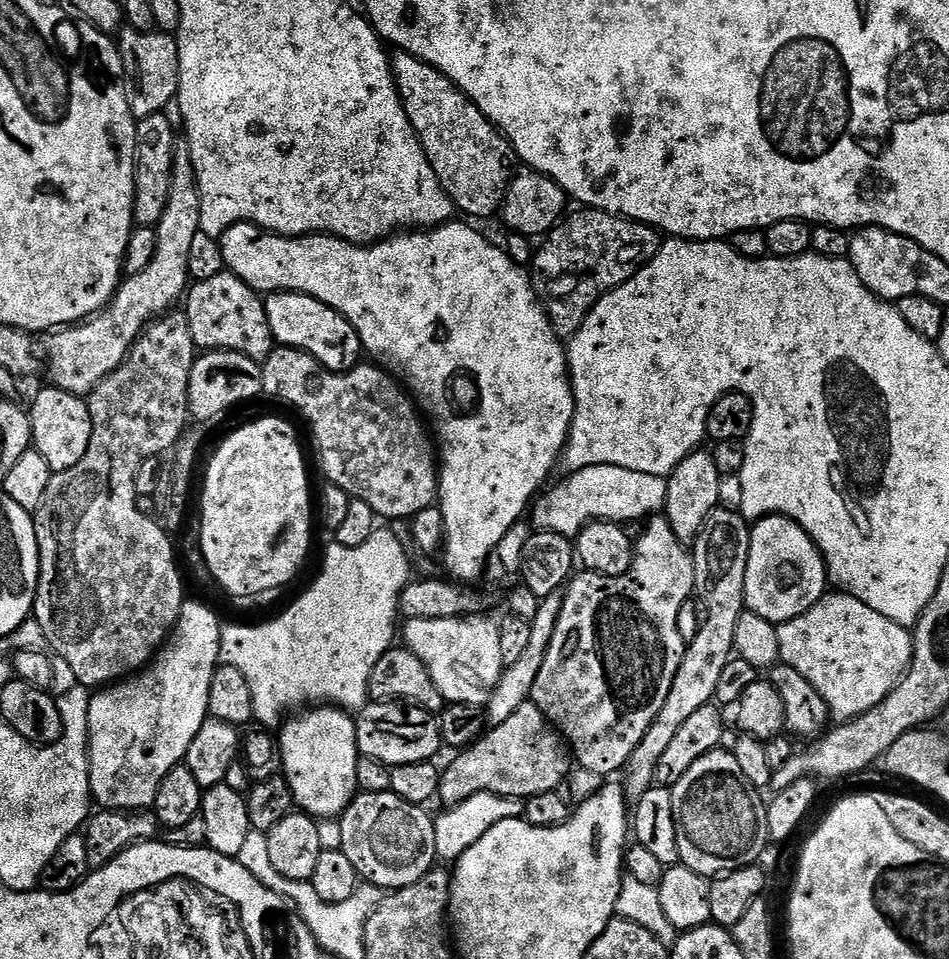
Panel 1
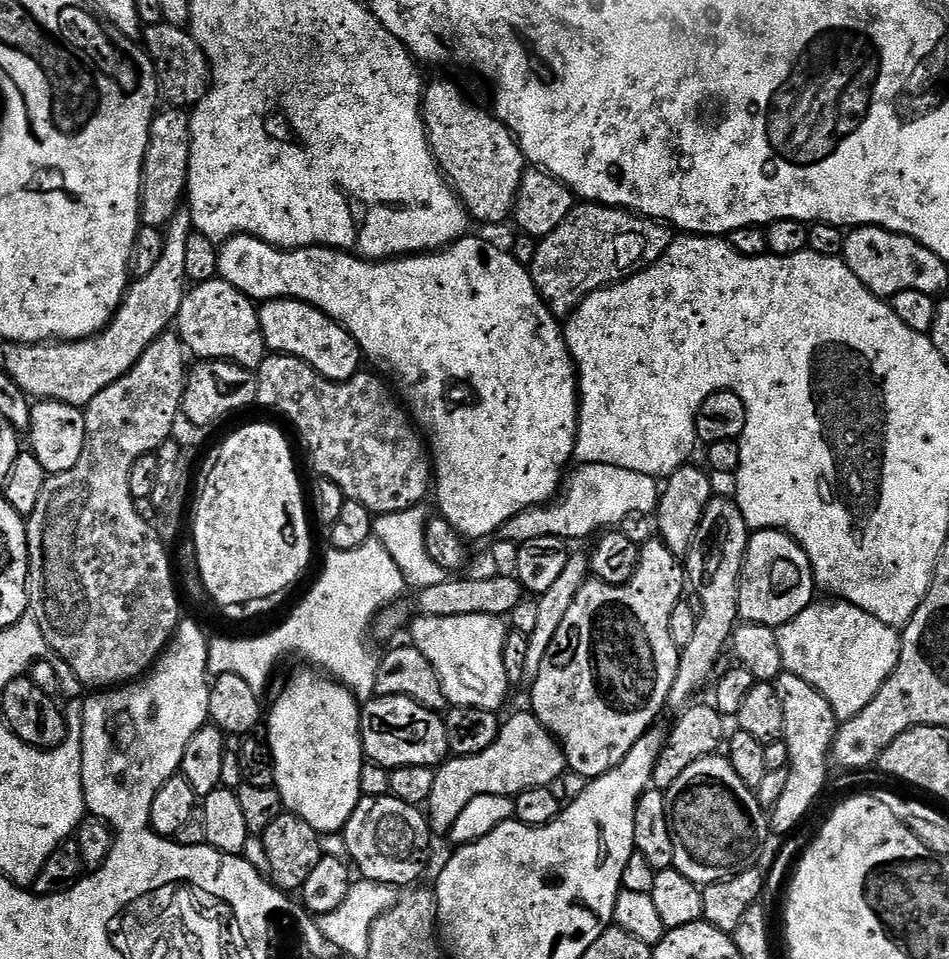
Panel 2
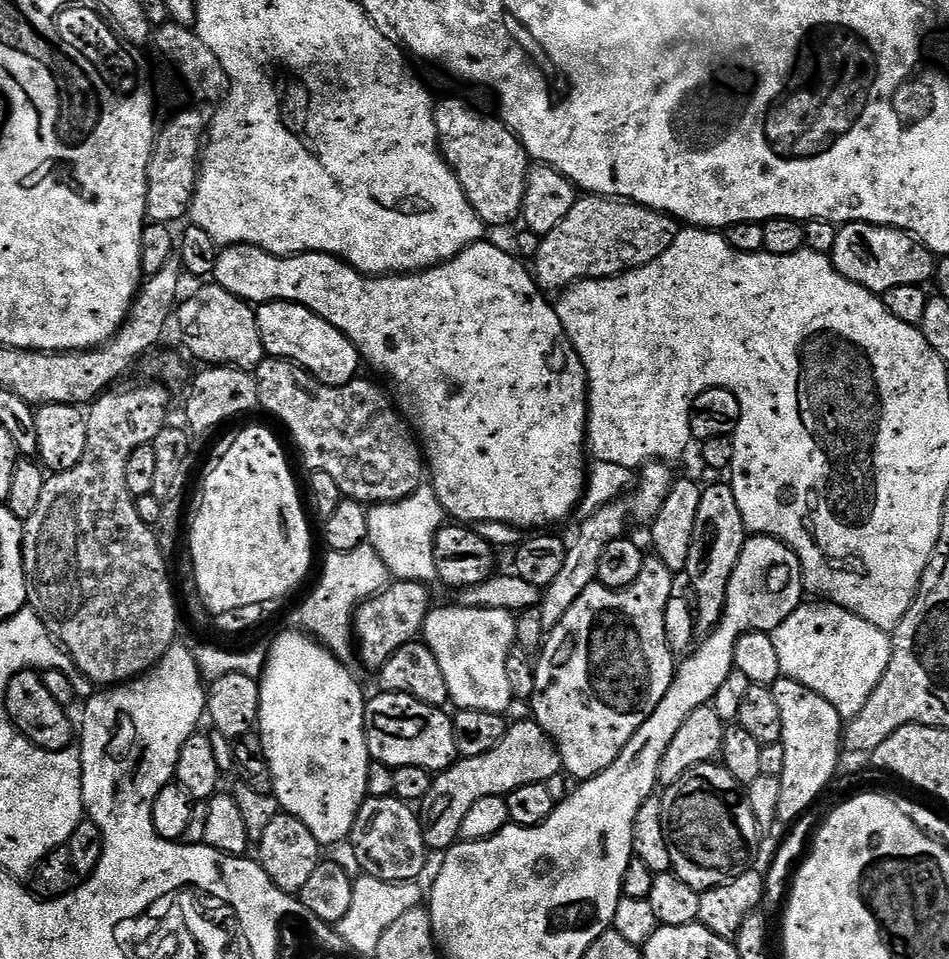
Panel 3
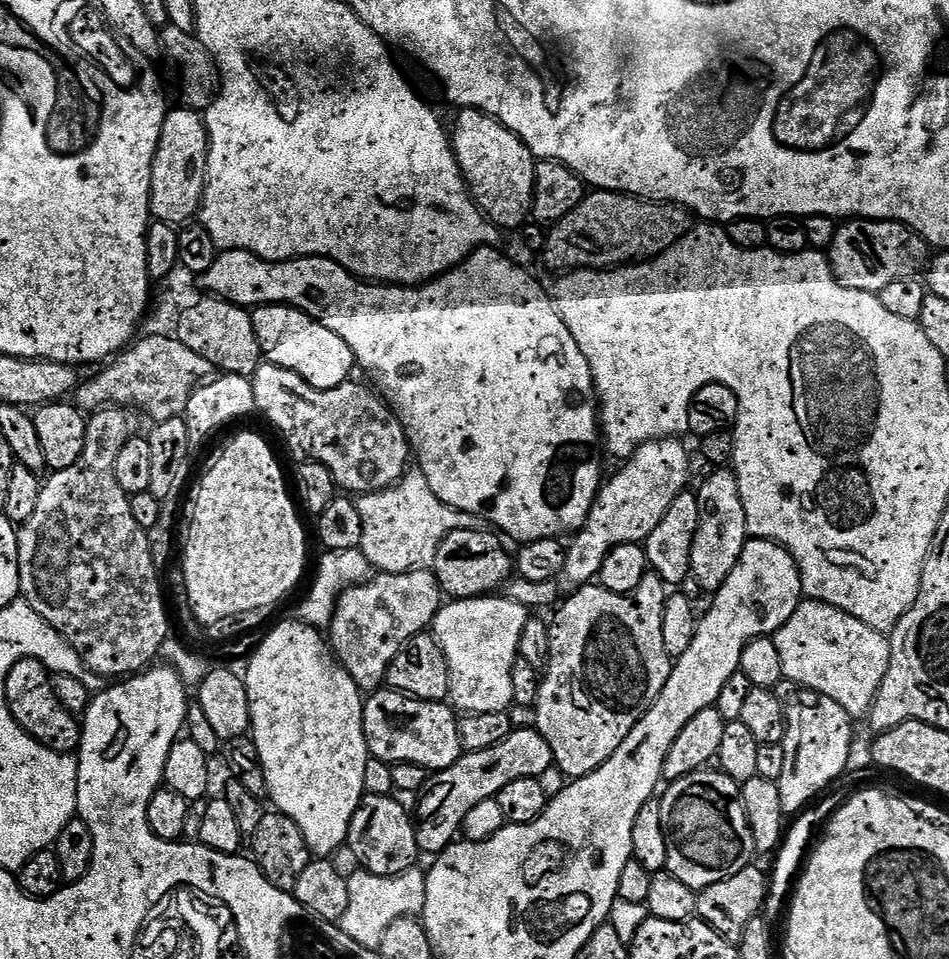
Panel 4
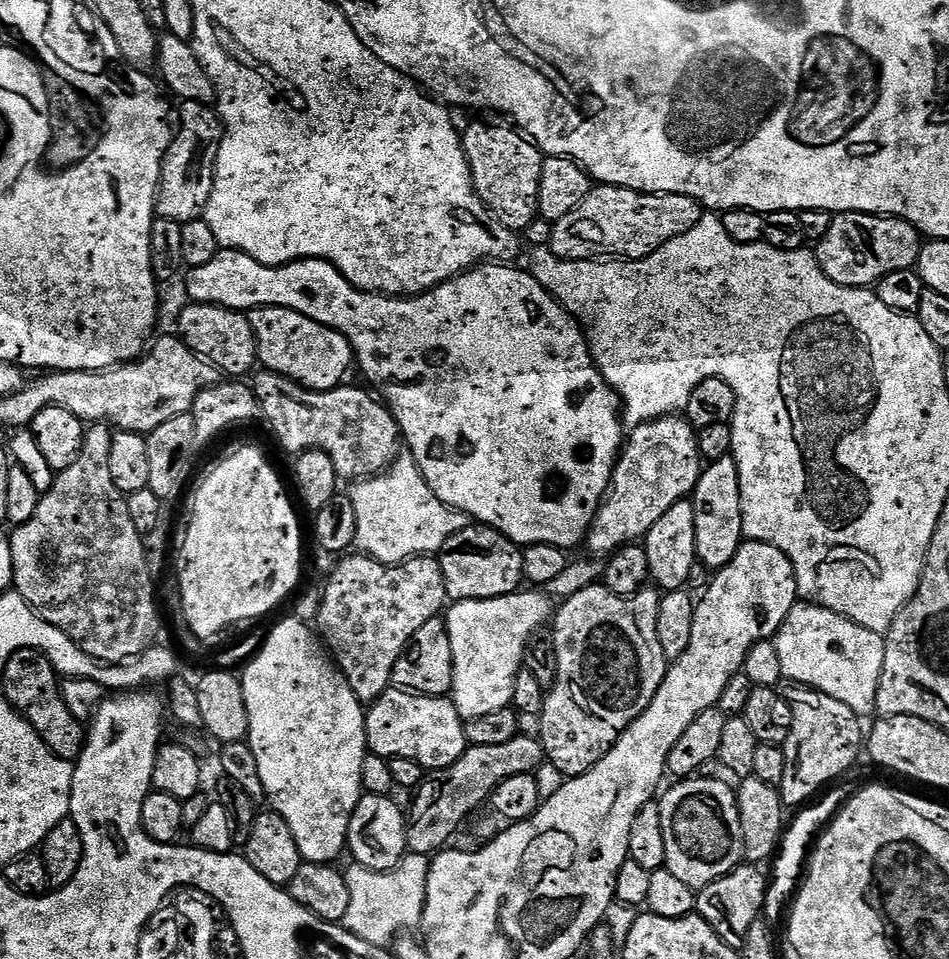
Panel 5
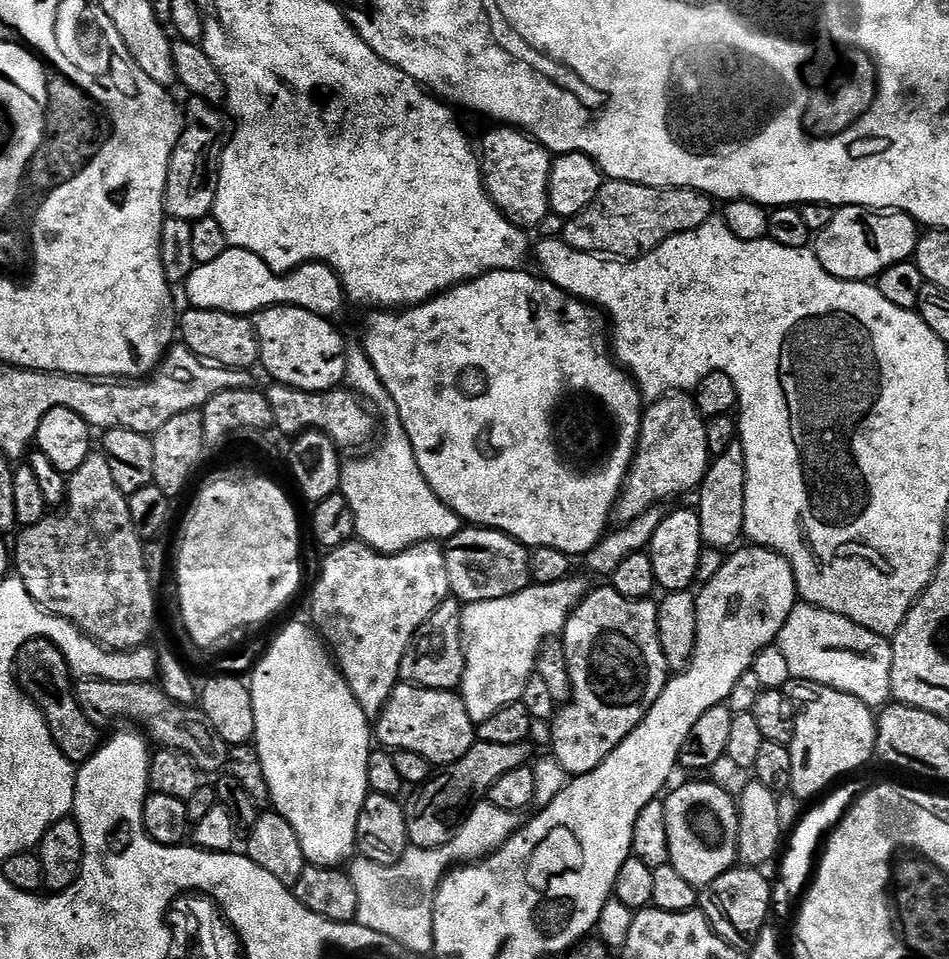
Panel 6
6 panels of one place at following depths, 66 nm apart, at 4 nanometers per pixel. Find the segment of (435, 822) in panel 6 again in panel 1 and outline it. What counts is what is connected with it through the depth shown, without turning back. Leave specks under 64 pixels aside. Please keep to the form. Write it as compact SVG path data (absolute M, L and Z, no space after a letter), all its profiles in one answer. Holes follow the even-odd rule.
M529 702L518 706L506 722L485 731L472 747L457 755L450 768L440 774L438 800L441 805L451 806L483 792L513 798L546 794L557 791L567 781L573 767L564 737L549 724L542 710Z

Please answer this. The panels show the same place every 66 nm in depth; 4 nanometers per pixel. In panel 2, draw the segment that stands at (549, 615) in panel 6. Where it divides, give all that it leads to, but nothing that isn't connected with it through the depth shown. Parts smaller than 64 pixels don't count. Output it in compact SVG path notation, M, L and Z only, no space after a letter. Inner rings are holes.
M462 614L454 618L417 615L411 621L411 647L422 650L422 654L430 658L449 705L474 706L491 712L503 706L510 691L506 666L502 662L502 650L509 633L504 624L501 617L486 614Z

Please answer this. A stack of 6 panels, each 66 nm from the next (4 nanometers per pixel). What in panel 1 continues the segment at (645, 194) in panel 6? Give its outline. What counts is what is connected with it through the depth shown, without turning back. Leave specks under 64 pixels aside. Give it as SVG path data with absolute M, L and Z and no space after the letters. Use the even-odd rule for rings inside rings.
M585 207L583 210L567 217L548 233L544 244L535 249L530 265L532 288L548 313L554 330L562 338L571 338L582 326L586 314L608 292L622 286L638 270L642 270L658 254L662 236L648 224L640 224L637 220L629 220L626 216L616 216L612 212L600 212L596 208Z

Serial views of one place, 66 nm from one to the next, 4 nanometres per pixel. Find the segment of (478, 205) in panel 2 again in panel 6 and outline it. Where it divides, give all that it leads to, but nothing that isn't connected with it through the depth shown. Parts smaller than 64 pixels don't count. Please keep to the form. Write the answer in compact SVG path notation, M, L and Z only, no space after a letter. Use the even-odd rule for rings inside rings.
M492 126L478 144L480 174L488 197L498 206L500 213L519 228L534 230L550 210L548 183L553 157L547 148L533 140L527 132L511 126Z

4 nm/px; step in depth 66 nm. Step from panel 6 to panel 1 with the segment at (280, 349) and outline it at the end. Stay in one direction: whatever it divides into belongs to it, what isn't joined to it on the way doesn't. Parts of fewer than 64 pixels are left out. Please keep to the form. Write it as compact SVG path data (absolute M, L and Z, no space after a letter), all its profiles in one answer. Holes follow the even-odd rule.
M273 292L264 301L266 318L270 318L272 339L285 348L297 348L310 354L323 368L332 372L349 372L362 360L360 339L342 314L318 298L303 296L297 292Z

